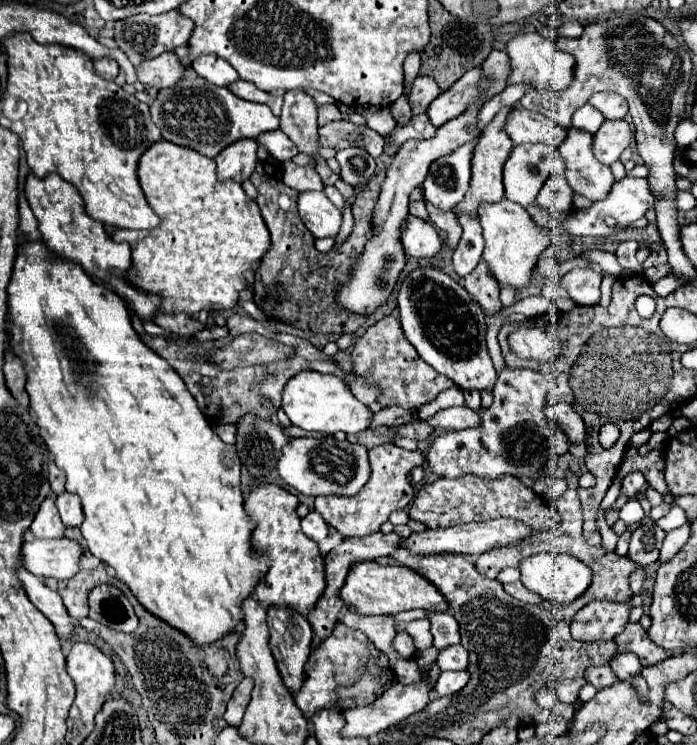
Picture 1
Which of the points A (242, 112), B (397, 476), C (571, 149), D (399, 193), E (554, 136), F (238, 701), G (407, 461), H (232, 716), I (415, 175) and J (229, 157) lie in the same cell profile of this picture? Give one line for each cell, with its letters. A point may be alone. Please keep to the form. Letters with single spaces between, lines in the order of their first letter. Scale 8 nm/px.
A
B G
C
D I
E
F H
J

